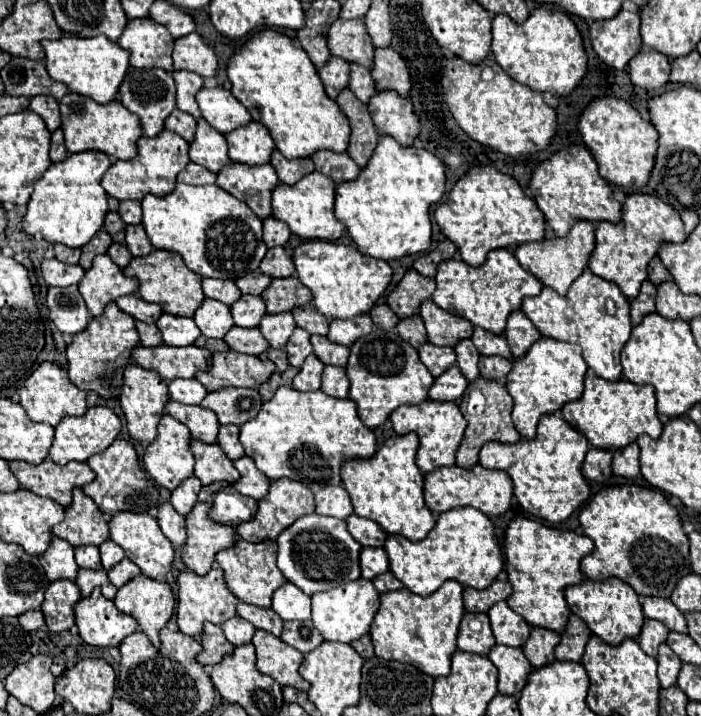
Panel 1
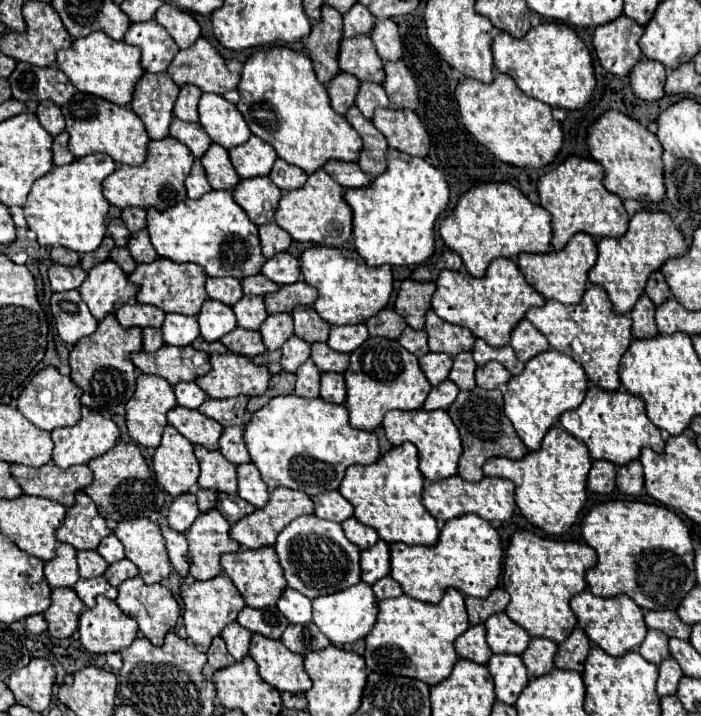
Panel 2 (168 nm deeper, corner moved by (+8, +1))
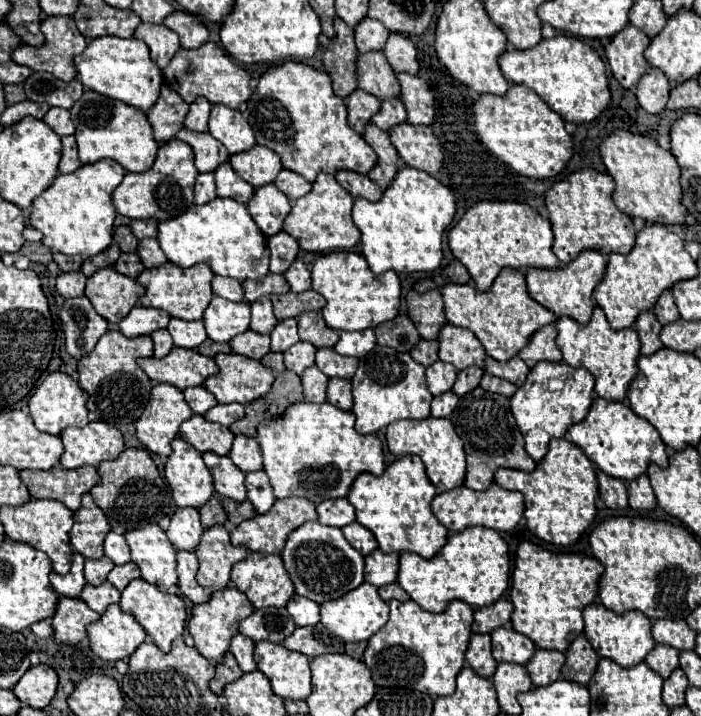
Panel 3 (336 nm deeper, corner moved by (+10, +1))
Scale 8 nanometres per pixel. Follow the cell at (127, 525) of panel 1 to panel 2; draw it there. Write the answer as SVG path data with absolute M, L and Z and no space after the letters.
M150 519L120 521L114 535L126 547L126 559L140 569L146 585L160 583L170 575L172 565L158 523Z

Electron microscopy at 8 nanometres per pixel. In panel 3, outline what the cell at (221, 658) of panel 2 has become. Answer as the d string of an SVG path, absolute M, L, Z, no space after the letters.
M228 651L228 653L224 653L222 663L216 665L216 675L214 675L212 681L210 681L210 689L212 689L216 695L220 695L222 689L224 689L224 685L230 683L230 681L234 681L234 679L238 679L240 675L242 675L242 669L238 667L234 655Z

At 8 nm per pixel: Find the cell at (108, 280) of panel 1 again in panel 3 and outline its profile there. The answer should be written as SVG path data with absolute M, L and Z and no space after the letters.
M114 267L98 269L92 277L88 277L84 291L96 313L100 313L112 327L128 315L142 293L142 285L128 275L118 273Z

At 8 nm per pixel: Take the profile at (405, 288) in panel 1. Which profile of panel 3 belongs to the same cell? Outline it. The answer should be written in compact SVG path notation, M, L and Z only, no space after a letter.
M414 289L406 295L408 317L416 325L420 337L436 339L440 327L446 323L444 303L438 289L430 289L426 293L416 293Z

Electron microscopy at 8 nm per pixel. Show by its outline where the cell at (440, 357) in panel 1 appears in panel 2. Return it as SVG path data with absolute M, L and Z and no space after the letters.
M428 353L426 357L420 357L420 367L426 373L430 385L440 385L448 379L448 373L452 369L452 357L446 353Z

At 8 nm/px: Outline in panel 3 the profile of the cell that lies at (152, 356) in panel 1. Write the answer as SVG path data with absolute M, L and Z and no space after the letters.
M174 347L166 357L146 357L140 359L138 365L154 383L170 383L178 389L188 389L202 385L206 377L218 373L218 365L214 359L200 355L194 349Z

